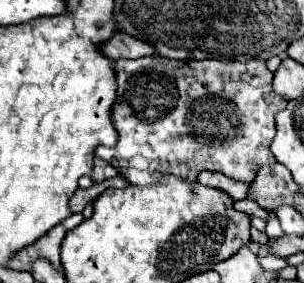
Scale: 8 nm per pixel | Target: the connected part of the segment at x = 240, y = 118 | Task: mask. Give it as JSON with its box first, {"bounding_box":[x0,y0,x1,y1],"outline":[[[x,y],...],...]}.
{"bounding_box":[95,54,287,186],"outline":[[[157,54],[137,60],[115,62],[117,100],[111,110],[113,126],[119,140],[113,148],[99,146],[95,156],[107,160],[131,184],[145,186],[157,182],[157,174],[169,172],[197,178],[203,170],[223,172],[229,178],[253,182],[257,170],[265,164],[275,164],[269,144],[275,138],[275,114],[287,106],[271,88],[273,72],[263,60],[223,62],[223,60],[169,60]]]}

